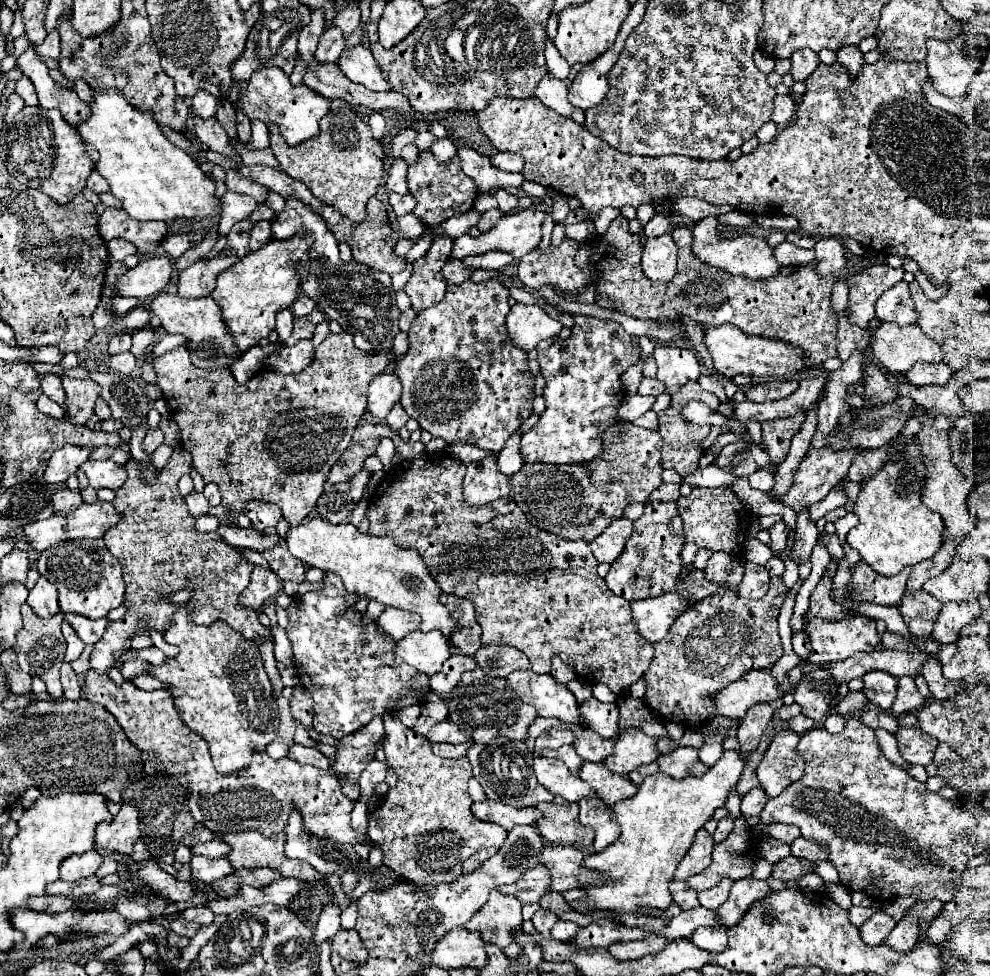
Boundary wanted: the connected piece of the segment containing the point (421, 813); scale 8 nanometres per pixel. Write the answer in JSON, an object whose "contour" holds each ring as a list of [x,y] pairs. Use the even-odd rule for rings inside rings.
{"contour":[[[387,714],[383,716],[383,720],[385,720],[385,734],[387,734],[387,742],[385,742],[387,764],[395,770],[395,774],[399,776],[399,782],[393,790],[387,792],[387,796],[383,798],[383,806],[371,812],[369,828],[367,828],[369,838],[373,838],[373,842],[383,848],[385,864],[397,870],[407,882],[413,882],[417,886],[455,882],[461,876],[463,862],[473,852],[479,852],[491,846],[495,848],[503,846],[507,838],[507,830],[499,824],[483,824],[473,816],[471,812],[473,800],[467,792],[467,782],[473,776],[473,772],[467,758],[443,760],[431,752],[431,744],[425,736],[419,736],[407,726],[399,724],[399,718],[395,714]]]}

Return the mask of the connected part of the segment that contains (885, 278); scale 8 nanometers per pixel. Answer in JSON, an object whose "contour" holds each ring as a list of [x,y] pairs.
{"contour":[[[877,264],[855,276],[849,276],[847,284],[849,284],[851,320],[861,328],[867,328],[869,320],[875,318],[875,302],[885,290],[901,282],[903,274],[905,274],[903,268]]]}

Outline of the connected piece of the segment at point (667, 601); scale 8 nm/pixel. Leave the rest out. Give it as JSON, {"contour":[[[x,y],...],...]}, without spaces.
{"contour":[[[667,592],[663,596],[651,600],[635,600],[631,602],[633,624],[643,640],[659,642],[665,638],[667,630],[679,616],[679,612],[687,610],[687,600],[677,592]]]}

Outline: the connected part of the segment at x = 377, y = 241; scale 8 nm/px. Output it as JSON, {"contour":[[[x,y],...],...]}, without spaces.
{"contour":[[[371,198],[367,202],[367,218],[365,218],[365,222],[355,224],[355,222],[347,220],[347,224],[343,224],[343,228],[341,228],[341,242],[351,246],[353,258],[363,262],[363,264],[367,264],[367,266],[371,266],[371,268],[375,268],[377,272],[395,274],[395,272],[401,272],[405,268],[405,260],[397,258],[393,254],[393,246],[395,246],[397,240],[399,240],[399,236],[389,226],[385,204],[381,200],[377,200],[377,198]]]}

